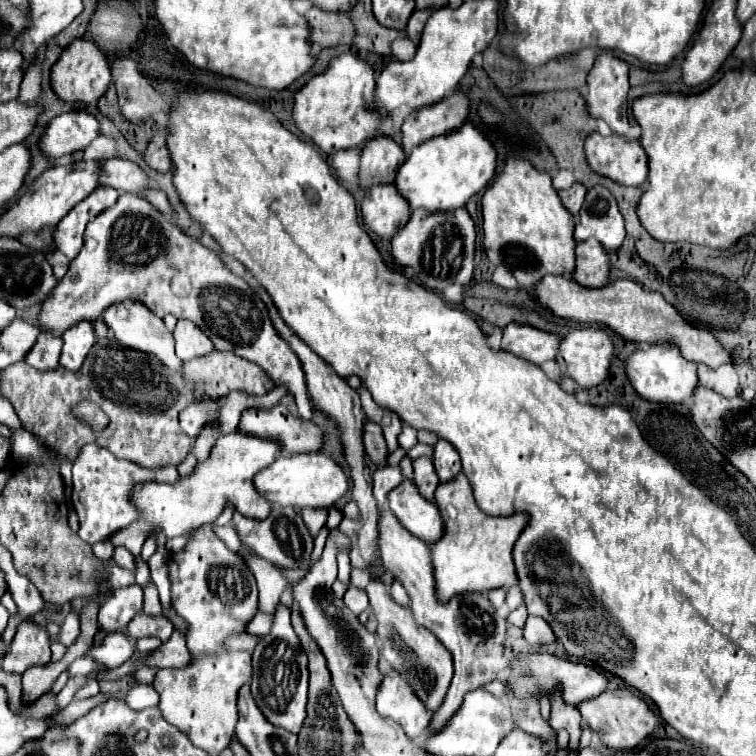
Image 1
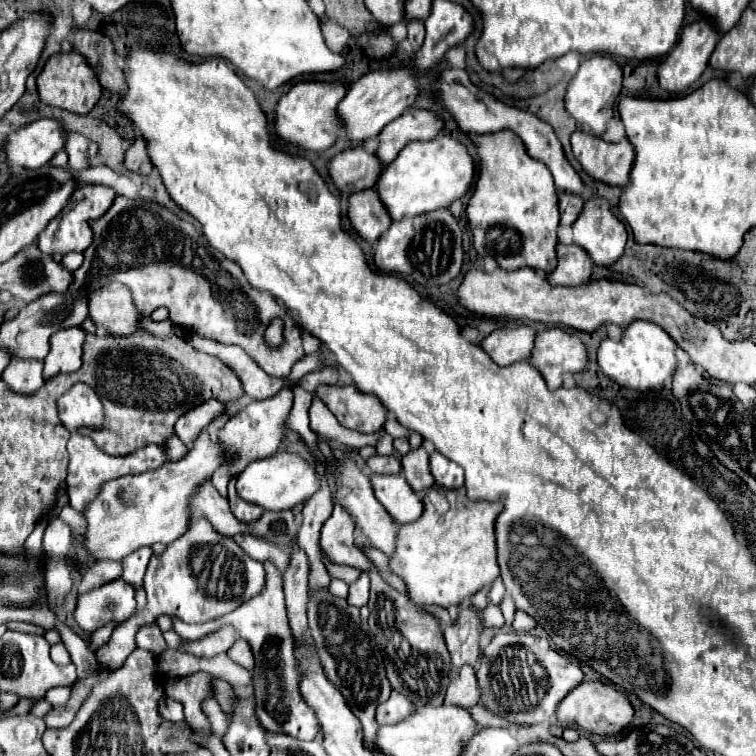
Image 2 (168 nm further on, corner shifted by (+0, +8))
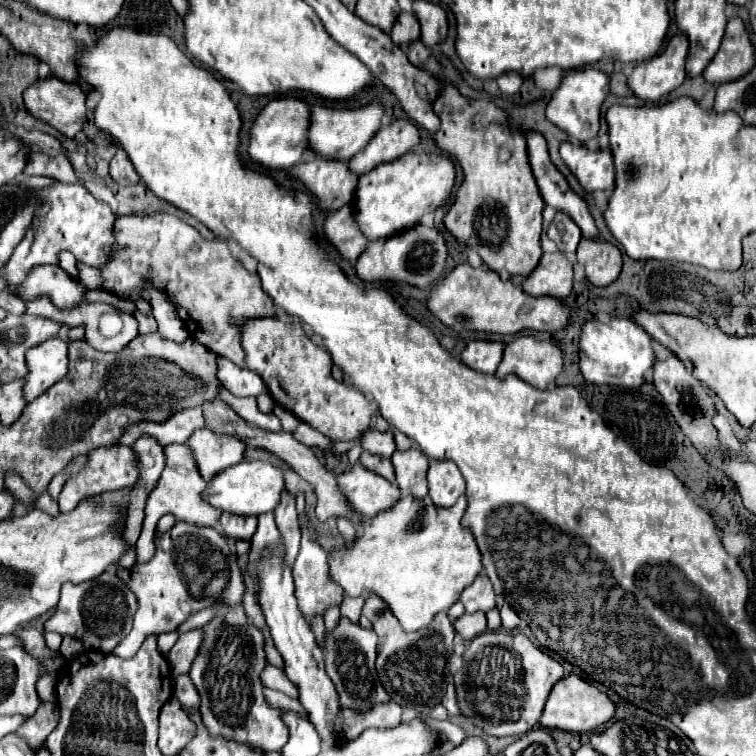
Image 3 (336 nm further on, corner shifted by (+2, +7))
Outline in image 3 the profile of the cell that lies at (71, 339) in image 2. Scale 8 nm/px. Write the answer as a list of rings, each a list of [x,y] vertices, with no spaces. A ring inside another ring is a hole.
[[[50,338],[26,352],[28,374],[24,376],[24,402],[30,404],[68,372],[68,340]]]

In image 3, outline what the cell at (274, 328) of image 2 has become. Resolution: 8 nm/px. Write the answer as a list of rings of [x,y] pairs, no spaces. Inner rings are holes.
[[[264,316],[242,324],[242,348],[246,352],[244,368],[254,370],[264,380],[276,404],[296,418],[316,428],[330,440],[356,440],[358,432],[370,428],[376,404],[360,390],[332,378],[332,358],[326,348],[316,346],[294,316]]]

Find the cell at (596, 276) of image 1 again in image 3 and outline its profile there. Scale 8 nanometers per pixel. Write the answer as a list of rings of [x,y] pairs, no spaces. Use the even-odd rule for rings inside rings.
[[[544,254],[538,266],[522,280],[522,290],[530,296],[566,298],[572,290],[572,262],[562,254]]]

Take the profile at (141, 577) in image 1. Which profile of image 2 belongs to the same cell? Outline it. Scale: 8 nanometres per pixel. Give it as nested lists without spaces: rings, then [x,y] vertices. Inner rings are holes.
[[[264,563],[264,567],[266,567],[266,585],[260,595],[242,603],[236,611],[224,615],[220,621],[216,619],[216,621],[210,621],[204,625],[188,625],[184,621],[180,621],[178,617],[172,617],[174,631],[182,639],[196,641],[208,633],[218,631],[226,623],[234,625],[238,635],[250,643],[254,659],[256,659],[256,665],[252,669],[252,681],[254,681],[254,701],[256,701],[258,721],[268,731],[282,731],[282,733],[298,737],[302,741],[310,741],[318,735],[318,721],[314,717],[314,711],[308,707],[306,699],[300,693],[300,675],[298,675],[300,671],[298,671],[298,661],[294,655],[296,641],[294,641],[292,629],[288,625],[288,617],[286,617],[282,575],[270,563]]]

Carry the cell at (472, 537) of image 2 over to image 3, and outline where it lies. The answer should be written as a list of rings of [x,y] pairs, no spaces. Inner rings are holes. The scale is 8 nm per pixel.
[[[402,494],[402,498],[392,508],[376,514],[370,520],[362,520],[362,536],[356,536],[352,544],[330,552],[330,580],[342,586],[344,596],[360,596],[368,592],[382,598],[392,610],[392,614],[398,618],[404,632],[426,628],[432,618],[438,612],[448,610],[460,598],[460,592],[468,584],[472,584],[476,574],[482,572],[480,552],[474,542],[474,536],[460,526],[464,510],[466,496],[462,496],[452,508],[436,508],[430,500],[412,500],[412,496]]]

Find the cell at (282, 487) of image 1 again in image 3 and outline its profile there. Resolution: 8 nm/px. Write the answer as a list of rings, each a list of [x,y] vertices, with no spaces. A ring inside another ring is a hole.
[[[240,462],[218,472],[210,480],[202,496],[210,506],[214,506],[220,512],[230,512],[238,516],[260,516],[276,508],[282,490],[284,490],[284,478],[280,468],[272,466],[270,462]]]

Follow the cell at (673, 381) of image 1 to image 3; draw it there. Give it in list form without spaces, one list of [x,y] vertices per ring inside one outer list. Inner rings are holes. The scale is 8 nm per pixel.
[[[612,318],[610,322],[590,320],[582,324],[582,334],[578,338],[580,372],[590,384],[610,384],[622,388],[638,388],[644,382],[644,372],[656,362],[654,350],[650,346],[652,338],[628,318]]]

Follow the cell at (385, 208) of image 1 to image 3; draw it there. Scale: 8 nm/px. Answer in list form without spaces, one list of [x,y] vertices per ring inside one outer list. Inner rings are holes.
[[[350,204],[326,216],[326,222],[322,226],[322,236],[348,262],[356,262],[356,258],[360,256],[360,252],[364,252],[368,244],[368,240],[360,236],[360,230],[352,226],[352,206]]]

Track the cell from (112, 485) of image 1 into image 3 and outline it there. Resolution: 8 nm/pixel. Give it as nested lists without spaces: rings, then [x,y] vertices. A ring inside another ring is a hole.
[[[110,446],[110,448],[96,448],[92,452],[88,452],[88,464],[82,472],[74,474],[64,490],[60,492],[58,504],[60,504],[60,512],[68,512],[72,510],[78,502],[82,502],[84,498],[90,496],[98,496],[104,492],[116,492],[122,488],[128,488],[136,482],[138,478],[138,468],[136,468],[136,460],[134,460],[134,452],[130,446]]]

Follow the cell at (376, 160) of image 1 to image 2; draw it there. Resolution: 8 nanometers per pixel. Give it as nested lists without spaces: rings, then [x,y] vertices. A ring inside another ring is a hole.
[[[356,145],[338,153],[328,169],[334,185],[344,193],[352,193],[374,187],[384,165],[376,153],[368,153],[364,145]]]

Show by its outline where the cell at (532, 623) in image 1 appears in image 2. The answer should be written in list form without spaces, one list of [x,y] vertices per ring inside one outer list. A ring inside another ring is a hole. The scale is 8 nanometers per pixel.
[[[516,611],[516,617],[514,617],[514,623],[512,623],[514,631],[520,631],[520,633],[526,633],[526,631],[534,631],[538,627],[536,619],[530,617],[528,613],[524,611]]]

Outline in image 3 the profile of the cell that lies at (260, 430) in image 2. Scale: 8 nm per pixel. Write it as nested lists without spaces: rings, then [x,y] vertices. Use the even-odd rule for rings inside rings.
[[[198,428],[186,444],[204,480],[210,480],[216,472],[232,464],[238,464],[246,450],[236,436],[216,436],[214,432],[208,432],[208,428]]]

